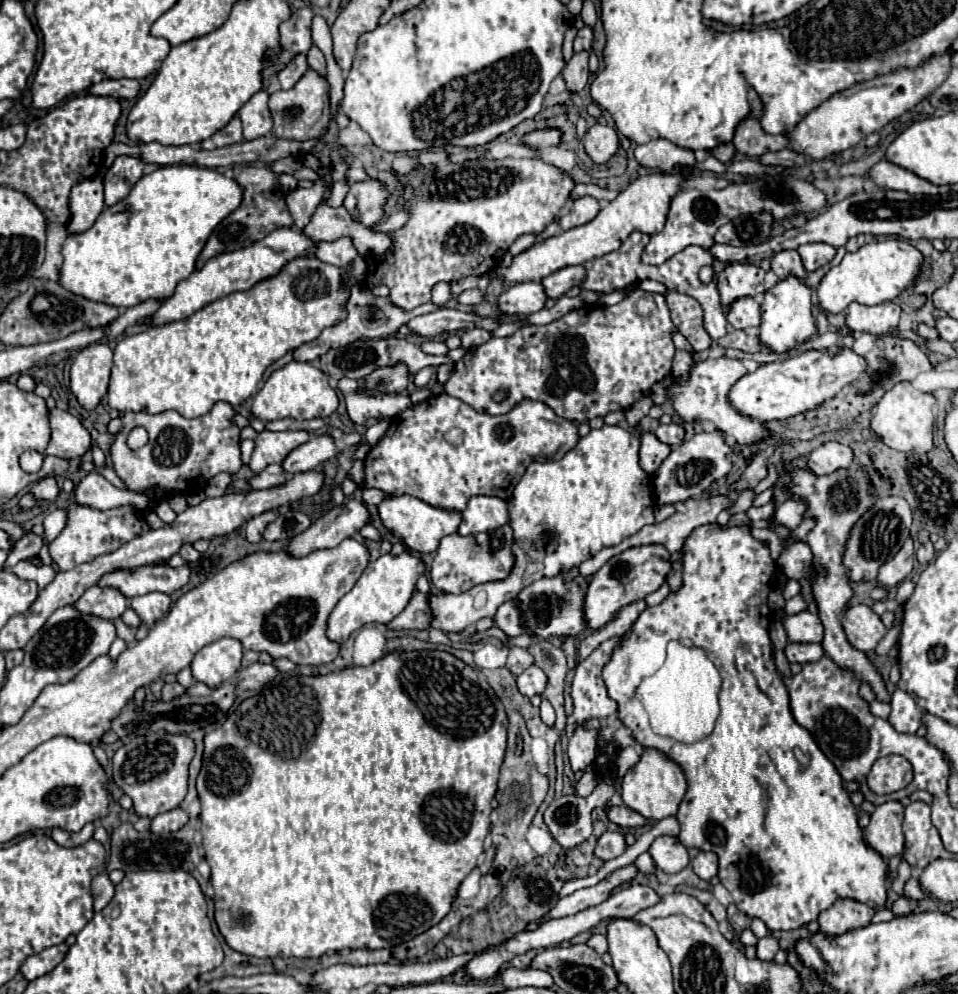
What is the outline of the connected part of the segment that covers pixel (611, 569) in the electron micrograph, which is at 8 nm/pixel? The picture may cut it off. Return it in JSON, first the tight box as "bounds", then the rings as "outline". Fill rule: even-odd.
{"bounds":[583,546,671,630],"outline":[[[637,546],[607,560],[605,566],[601,566],[589,578],[587,594],[583,600],[583,616],[587,618],[587,628],[589,630],[601,628],[617,614],[619,608],[655,592],[665,582],[669,570],[671,570],[669,552],[663,546]]]}

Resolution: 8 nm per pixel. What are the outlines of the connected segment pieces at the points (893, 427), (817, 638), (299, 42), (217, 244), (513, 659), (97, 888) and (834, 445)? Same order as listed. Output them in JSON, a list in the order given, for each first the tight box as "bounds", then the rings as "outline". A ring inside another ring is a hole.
[{"bounds":[871,382,935,454],"outline":[[[901,382],[893,390],[889,390],[875,406],[871,428],[893,450],[901,450],[907,454],[925,454],[933,448],[933,428],[935,428],[933,406],[935,398],[931,394],[915,394],[909,382]]]},{"bounds":[785,610,823,642],"outline":[[[809,610],[787,616],[785,630],[789,634],[789,642],[821,642],[823,640],[823,624],[819,616]]]},{"bounds":[263,8,313,86],"outline":[[[299,8],[297,12],[291,14],[291,18],[287,22],[281,24],[281,46],[283,52],[275,58],[273,54],[269,54],[269,58],[275,60],[275,64],[267,70],[263,70],[263,78],[265,78],[265,86],[271,82],[271,78],[283,70],[287,66],[289,60],[293,60],[295,54],[299,52],[307,52],[313,44],[311,40],[311,20],[313,20],[313,12],[311,8]]]},{"bounds":[197,164,291,268],"outline":[[[237,164],[233,166],[233,178],[235,182],[243,188],[243,202],[241,206],[231,212],[213,232],[211,232],[211,238],[207,240],[205,248],[201,250],[199,254],[199,260],[197,260],[197,268],[201,268],[209,258],[213,258],[215,254],[221,254],[221,252],[233,252],[233,250],[239,250],[239,248],[245,248],[249,246],[251,242],[257,242],[261,238],[265,238],[269,232],[277,230],[277,228],[283,228],[283,226],[291,226],[291,214],[287,210],[287,204],[283,200],[283,194],[279,192],[277,188],[277,174],[271,172],[269,168],[265,166],[253,166],[253,164]]]},{"bounds":[507,646,533,676],"outline":[[[513,646],[511,652],[509,652],[509,660],[507,660],[507,670],[515,676],[519,676],[523,670],[527,670],[531,664],[533,664],[533,656],[525,650],[525,648],[519,648],[519,646]]]},{"bounds":[93,874,113,910],"outline":[[[99,874],[95,880],[93,880],[93,896],[95,896],[95,910],[103,910],[111,898],[113,898],[113,884],[109,880],[107,874]]]},{"bounds":[807,442,853,476],"outline":[[[825,442],[811,452],[807,464],[817,476],[825,476],[825,474],[831,474],[839,468],[851,466],[853,464],[853,450],[849,446],[839,444],[839,442]]]}]

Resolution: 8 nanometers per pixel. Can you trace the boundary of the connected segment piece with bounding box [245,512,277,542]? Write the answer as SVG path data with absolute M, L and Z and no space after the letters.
M265 512L265 514L259 514L259 516L255 516L255 518L251 518L249 522L247 522L247 526L245 526L245 538L249 540L249 542L259 542L259 534L263 534L263 530L265 530L265 526L269 524L269 522L273 522L277 518L277 512Z

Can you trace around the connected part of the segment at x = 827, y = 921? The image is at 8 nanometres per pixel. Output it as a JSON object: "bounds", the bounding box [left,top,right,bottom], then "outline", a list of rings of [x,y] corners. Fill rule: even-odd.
{"bounds":[817,898,875,936],"outline":[[[839,898],[835,904],[827,910],[823,910],[817,918],[819,930],[829,936],[839,936],[845,934],[853,928],[863,928],[871,924],[875,910],[867,904],[855,902],[851,898]]]}

